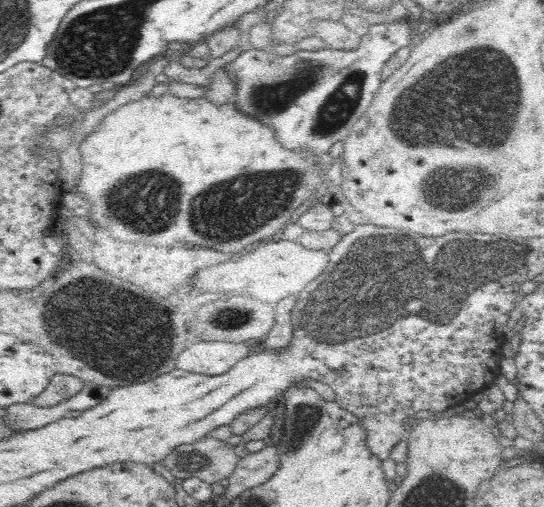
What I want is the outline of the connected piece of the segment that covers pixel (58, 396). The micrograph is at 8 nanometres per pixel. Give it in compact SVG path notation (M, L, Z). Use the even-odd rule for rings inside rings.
M56 373L51 377L46 389L33 400L33 404L37 407L50 407L58 403L64 403L78 391L81 391L85 383L81 378Z

